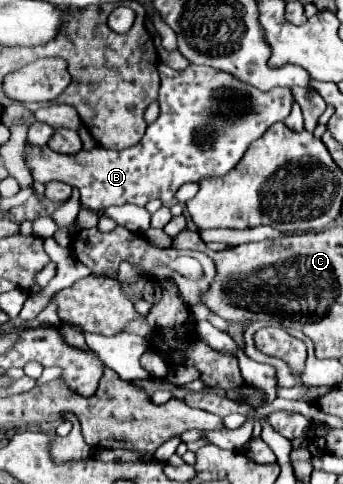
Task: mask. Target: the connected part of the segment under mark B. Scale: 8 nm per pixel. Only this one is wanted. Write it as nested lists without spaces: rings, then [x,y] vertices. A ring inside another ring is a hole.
[[[159,64],[159,74],[161,74],[161,88],[159,88],[157,102],[159,102],[161,114],[151,126],[147,126],[143,140],[139,144],[135,144],[135,148],[105,150],[99,146],[93,150],[83,150],[83,152],[73,154],[73,156],[53,152],[51,148],[45,148],[41,152],[37,148],[35,150],[27,148],[25,150],[25,164],[27,164],[27,168],[33,170],[33,178],[37,182],[43,182],[43,184],[47,184],[51,180],[61,180],[61,182],[77,188],[81,192],[81,204],[89,210],[95,210],[95,212],[101,212],[107,206],[121,206],[121,204],[145,206],[153,198],[159,198],[163,204],[171,204],[175,200],[175,192],[183,184],[201,182],[203,178],[229,174],[239,164],[239,160],[243,158],[243,154],[247,152],[251,142],[261,138],[271,124],[285,120],[291,114],[291,106],[295,102],[291,88],[273,88],[269,92],[263,92],[263,90],[257,90],[257,88],[237,80],[229,72],[215,70],[209,66],[189,64],[185,70],[173,70],[167,64]],[[221,92],[239,92],[239,94],[245,92],[249,96],[249,102],[245,102],[243,112],[235,120],[221,116],[221,110],[219,110],[219,94]],[[209,130],[213,132],[211,138],[207,136]]]

